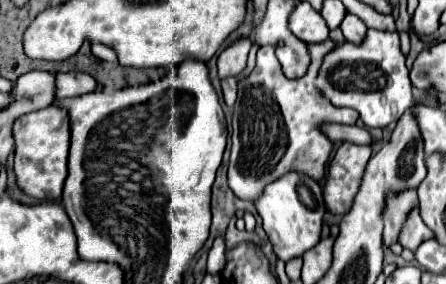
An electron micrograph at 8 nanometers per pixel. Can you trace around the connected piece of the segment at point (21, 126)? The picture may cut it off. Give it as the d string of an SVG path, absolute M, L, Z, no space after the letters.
M48 106L40 112L30 112L16 120L16 182L20 190L36 200L58 200L68 176L68 150L70 150L70 118L60 106Z

